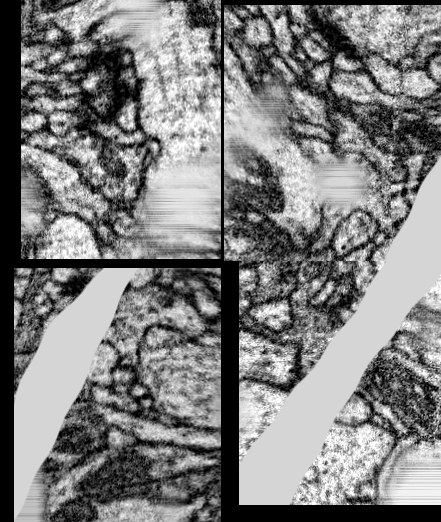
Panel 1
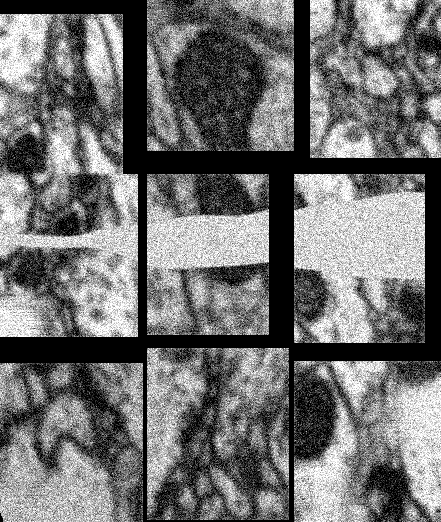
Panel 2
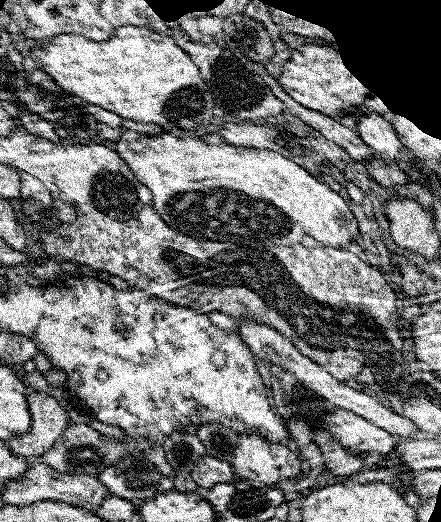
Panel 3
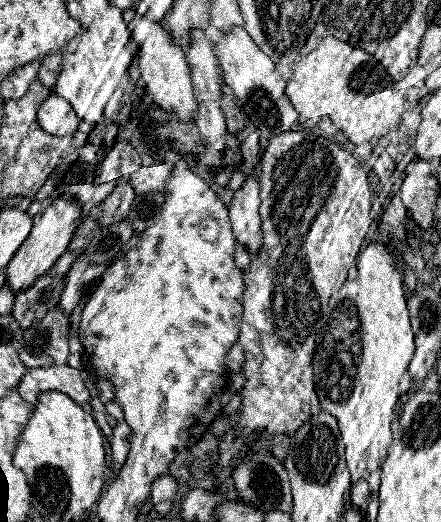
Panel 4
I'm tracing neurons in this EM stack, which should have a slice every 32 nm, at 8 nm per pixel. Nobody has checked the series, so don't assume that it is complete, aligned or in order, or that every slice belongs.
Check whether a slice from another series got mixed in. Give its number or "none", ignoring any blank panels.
1

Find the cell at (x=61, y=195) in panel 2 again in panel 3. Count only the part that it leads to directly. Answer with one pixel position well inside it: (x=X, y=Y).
(x=208, y=471)

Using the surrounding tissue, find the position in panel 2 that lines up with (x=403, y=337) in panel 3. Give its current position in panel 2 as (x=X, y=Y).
(x=258, y=34)

